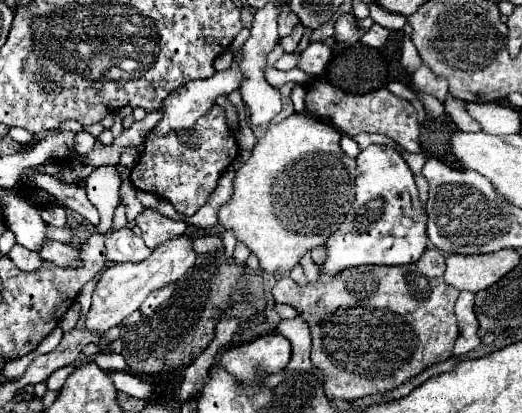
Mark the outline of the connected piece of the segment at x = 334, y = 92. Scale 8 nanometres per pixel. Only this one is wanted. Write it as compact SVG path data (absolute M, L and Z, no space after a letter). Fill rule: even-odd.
M318 82L314 84L308 94L306 94L306 110L320 120L330 120L342 134L348 136L358 136L362 132L368 134L382 134L398 142L404 150L408 152L420 152L420 124L416 120L416 110L410 102L396 98L388 88L380 88L368 94L346 94L340 88L328 84L328 82Z

